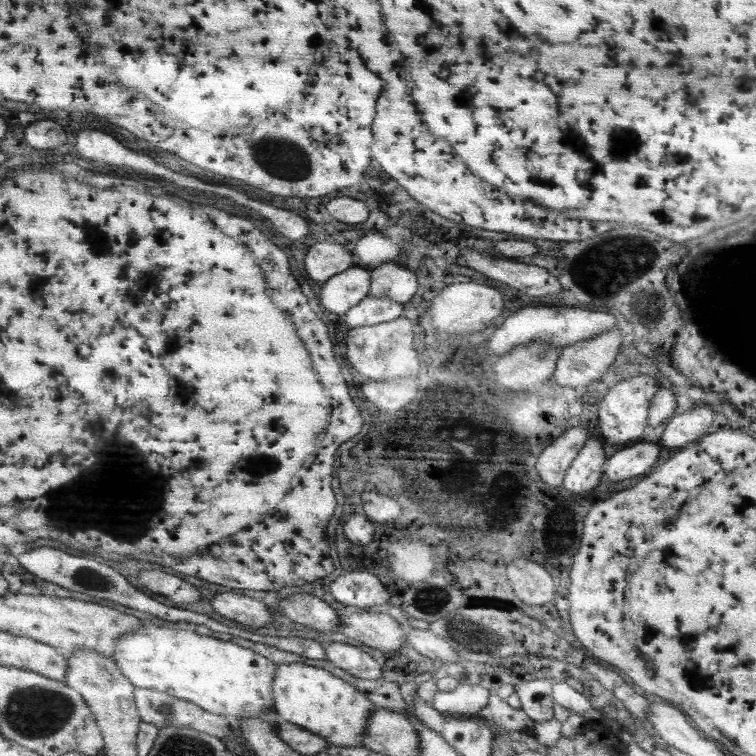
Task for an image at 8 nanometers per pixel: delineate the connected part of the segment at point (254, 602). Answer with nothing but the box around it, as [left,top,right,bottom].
[211,590,273,628]

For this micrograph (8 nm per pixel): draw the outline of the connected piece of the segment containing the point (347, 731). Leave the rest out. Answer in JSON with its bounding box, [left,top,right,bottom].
[272,662,377,746]

